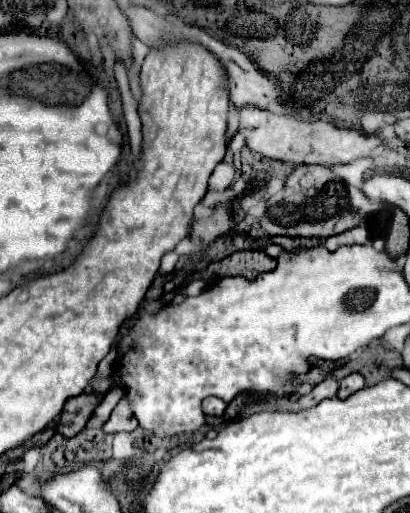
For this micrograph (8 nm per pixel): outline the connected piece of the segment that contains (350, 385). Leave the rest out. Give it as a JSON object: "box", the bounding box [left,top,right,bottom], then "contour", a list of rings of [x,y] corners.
{"box":[338,374,364,400],"contour":[[[350,374],[344,380],[340,380],[340,390],[338,390],[338,398],[346,400],[350,394],[354,394],[356,390],[364,388],[364,376],[362,374]]]}

